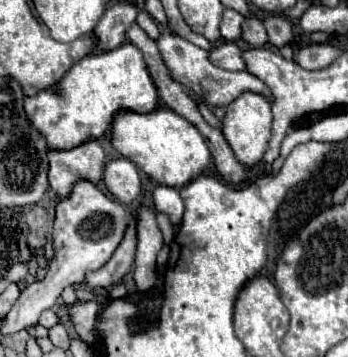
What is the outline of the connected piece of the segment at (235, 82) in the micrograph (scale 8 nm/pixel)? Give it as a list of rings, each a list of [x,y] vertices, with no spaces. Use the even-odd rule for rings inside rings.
[[[163,30],[157,38],[157,48],[163,54],[163,62],[167,62],[167,68],[171,70],[171,78],[175,78],[175,82],[179,82],[181,86],[185,86],[187,90],[195,92],[199,98],[203,98],[205,102],[213,104],[213,106],[227,106],[229,102],[233,102],[241,92],[251,90],[251,92],[259,92],[263,96],[267,96],[271,100],[269,88],[253,74],[249,72],[229,72],[223,68],[217,68],[211,60],[209,60],[209,52],[197,48],[195,44],[191,44],[189,40],[171,34],[169,30]]]

